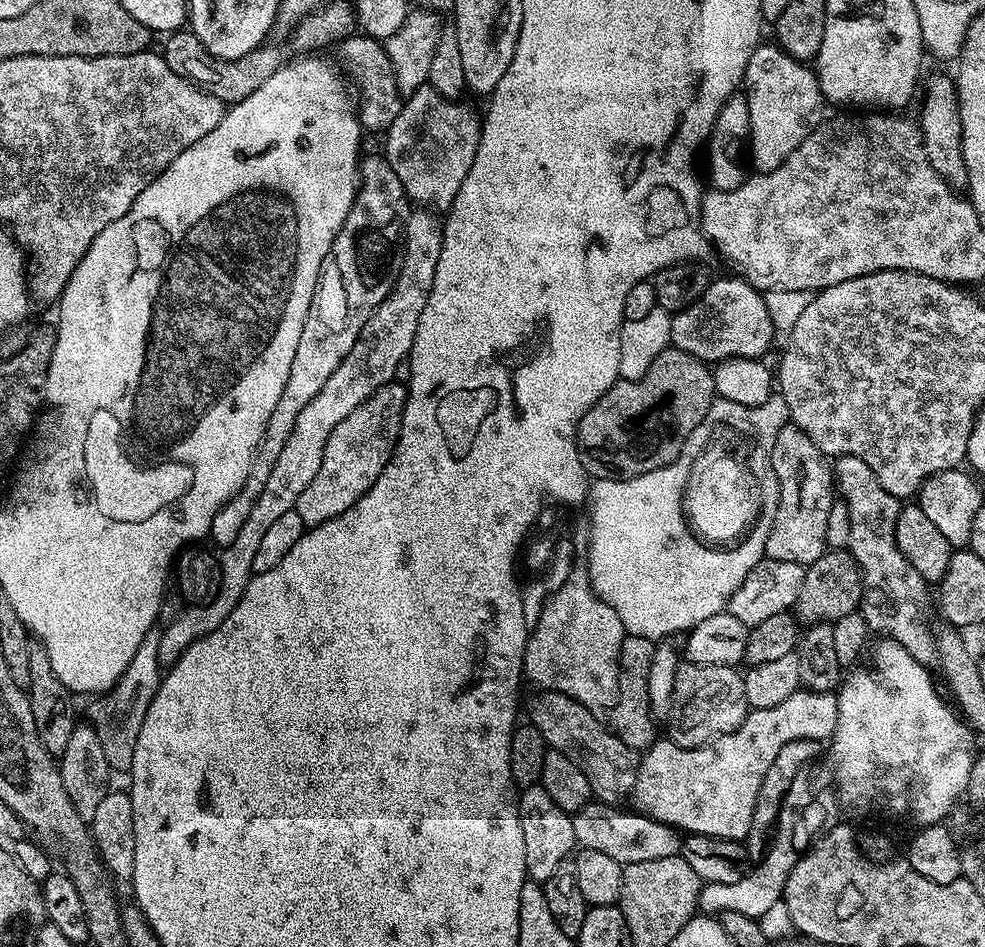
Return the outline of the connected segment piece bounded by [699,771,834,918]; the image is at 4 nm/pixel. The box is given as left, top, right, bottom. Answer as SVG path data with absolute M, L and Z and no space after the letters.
M802 771L798 774L798 778L794 778L794 782L790 782L790 790L786 790L786 798L776 819L768 850L755 867L734 886L704 884L701 887L699 907L701 913L712 918L719 917L723 912L759 918L762 914L766 914L766 910L770 910L770 906L774 906L774 902L784 899L786 878L790 878L790 870L794 870L800 857L813 847L817 837L829 827L828 807L834 804L833 789L819 788L808 775L807 771Z

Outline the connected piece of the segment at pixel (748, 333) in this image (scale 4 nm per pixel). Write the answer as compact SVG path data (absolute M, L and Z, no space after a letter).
M743 278L735 279L713 279L706 294L702 294L698 302L673 315L670 326L671 347L697 356L712 366L719 364L721 360L758 360L767 357L767 352L772 348L772 334L774 335L773 309L759 288Z

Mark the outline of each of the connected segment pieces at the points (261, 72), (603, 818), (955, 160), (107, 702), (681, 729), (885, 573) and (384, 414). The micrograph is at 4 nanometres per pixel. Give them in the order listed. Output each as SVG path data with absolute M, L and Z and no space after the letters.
M191 30L173 32L165 40L168 41L162 47L162 55L166 66L170 66L174 74L187 76L192 83L200 85L204 91L214 94L228 106L254 94L254 90L258 90L262 82L266 82L266 78L273 76L282 63L279 50L268 48L269 46L255 48L250 54L237 60L216 60L202 46L202 42L198 42Z
M590 802L574 813L572 825L577 845L586 850L598 850L623 865L681 855L682 836L677 829L635 811L619 812L618 809L619 807L611 804Z
M936 72L928 81L926 80L922 84L924 101L920 104L920 116L918 115L926 158L930 158L930 166L938 170L940 177L951 188L967 189L968 171L966 170L966 158L962 154L962 114L956 93L956 81L949 73L947 76L944 72Z
M157 629L148 631L142 638L142 646L130 658L130 666L122 674L112 691L107 693L92 709L87 719L95 728L102 742L102 750L106 750L106 762L113 773L127 773L132 767L134 746L138 738L138 730L142 726L142 718L146 718L146 710L150 710L150 702L158 690L162 679L162 665L158 658L160 632Z
M682 662L678 666L678 674L674 674L674 698L666 721L666 736L683 748L701 748L703 744L711 744L719 736L736 732L738 726L742 726L742 722L748 717L749 711L744 678L736 668Z
M838 456L834 460L834 488L839 499L844 501L846 510L850 514L850 538L848 539L847 551L851 552L860 573L864 579L864 599L861 600L858 612L864 616L868 623L869 633L877 637L887 638L898 642L920 664L932 666L937 663L936 659L936 633L932 624L932 612L934 616L934 604L928 601L930 585L922 578L920 568L910 566L910 562L898 550L896 541L896 523L898 514L902 510L902 500L899 496L892 496L878 482L874 470L862 462L862 458L853 456Z
M403 383L382 386L370 399L362 402L354 414L334 428L322 454L322 466L318 474L314 474L314 482L310 482L296 500L294 511L308 528L350 510L350 506L354 506L354 502L358 502L358 498L365 496L370 486L374 486L378 474L382 474L386 462L390 462L398 442L407 397L408 390Z

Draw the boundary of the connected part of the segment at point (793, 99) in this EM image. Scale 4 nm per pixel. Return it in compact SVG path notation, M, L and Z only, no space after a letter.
M761 42L757 44L754 54L750 54L750 62L744 71L742 92L747 96L750 106L750 164L756 172L772 172L782 166L782 162L786 162L786 158L790 158L790 154L794 154L800 143L821 123L820 111L826 108L815 71L805 61L793 58L775 42Z

